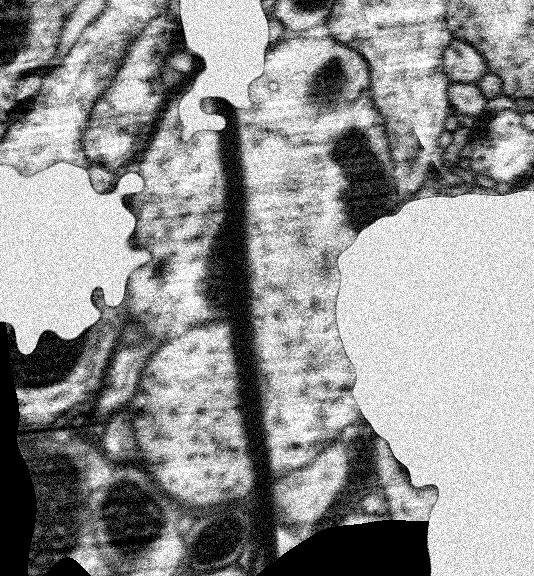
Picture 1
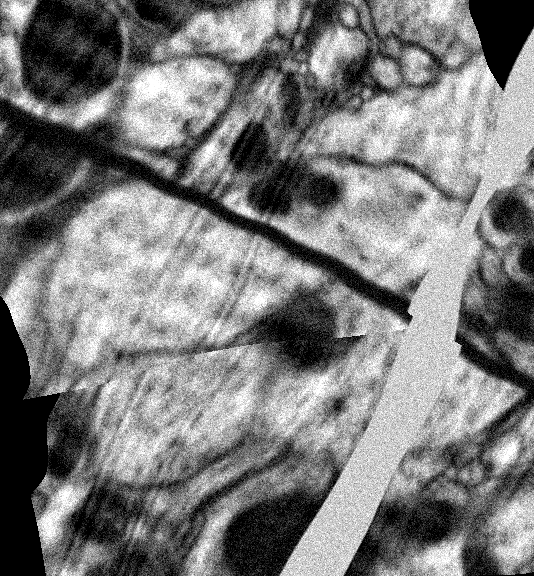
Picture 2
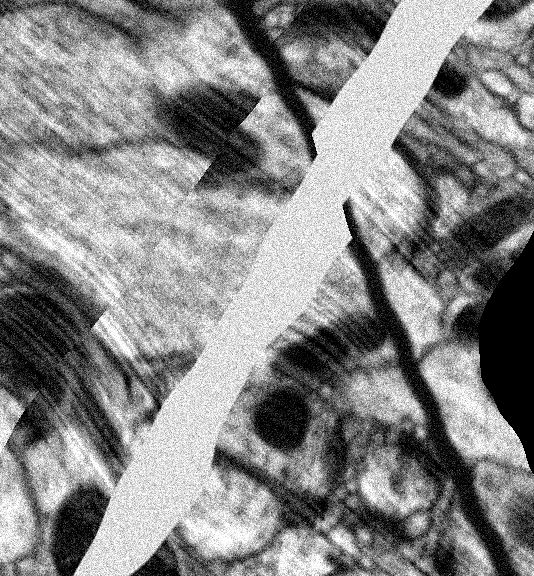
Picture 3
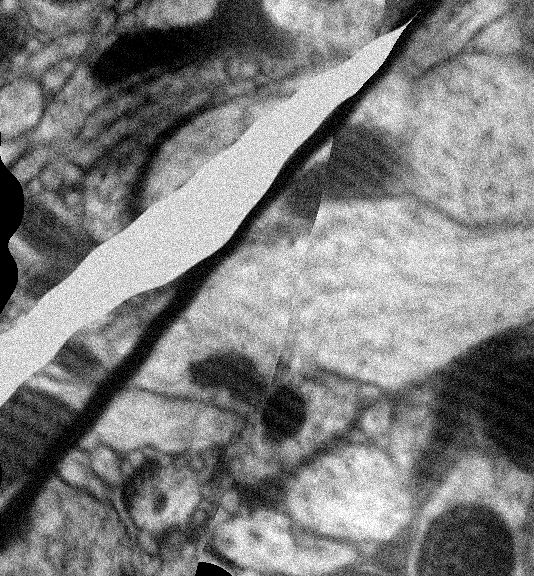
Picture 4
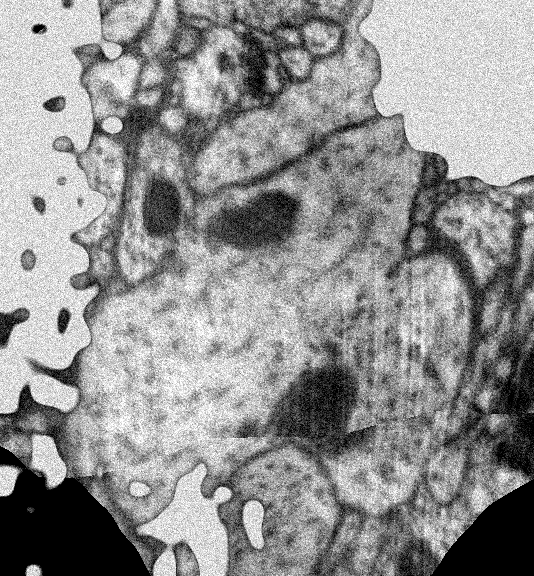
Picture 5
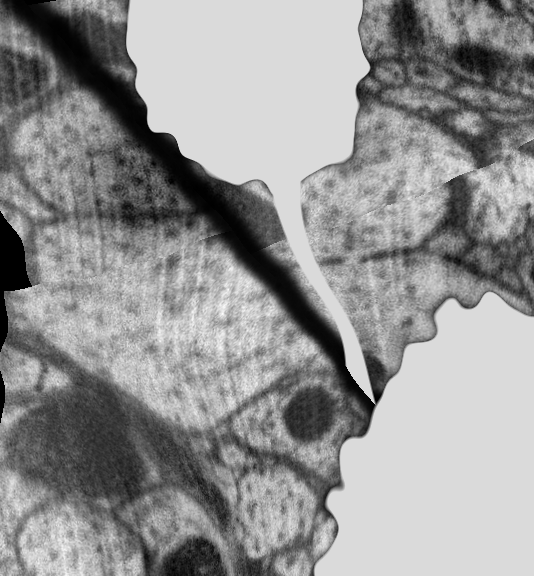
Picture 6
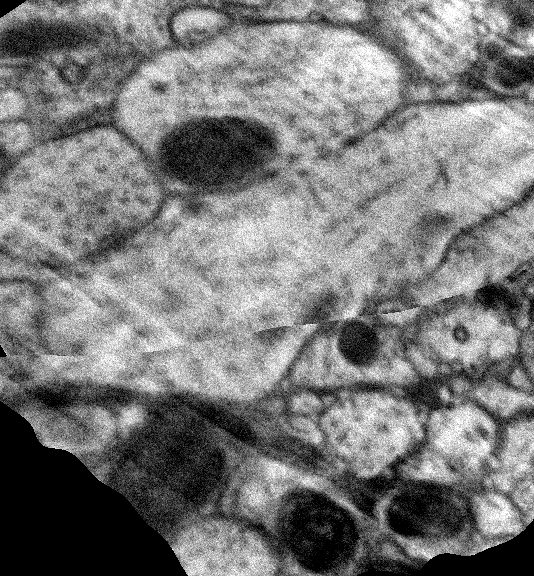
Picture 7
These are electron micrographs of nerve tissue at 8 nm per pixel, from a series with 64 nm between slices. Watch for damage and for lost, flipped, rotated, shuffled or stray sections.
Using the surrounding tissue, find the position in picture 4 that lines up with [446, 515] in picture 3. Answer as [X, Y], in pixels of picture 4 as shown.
[125, 533]

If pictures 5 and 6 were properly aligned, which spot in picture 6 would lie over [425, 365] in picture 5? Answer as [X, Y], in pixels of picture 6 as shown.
[390, 157]

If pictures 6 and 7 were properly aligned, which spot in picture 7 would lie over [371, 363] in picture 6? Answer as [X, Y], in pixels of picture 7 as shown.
[436, 217]

